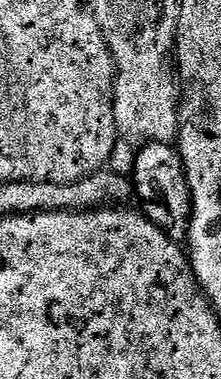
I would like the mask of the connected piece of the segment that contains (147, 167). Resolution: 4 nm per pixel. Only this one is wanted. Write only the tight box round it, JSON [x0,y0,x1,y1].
[130,143,192,242]

